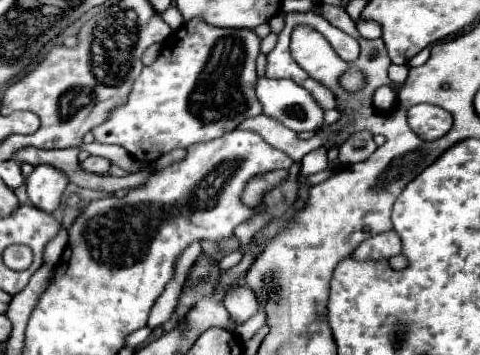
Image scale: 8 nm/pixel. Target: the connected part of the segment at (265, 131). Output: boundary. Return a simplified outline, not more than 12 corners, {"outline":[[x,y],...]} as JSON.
{"outline":[[266,115],[238,129],[256,131],[268,145],[294,161],[322,147],[320,131],[302,141],[292,129]]}

